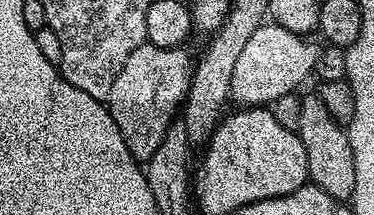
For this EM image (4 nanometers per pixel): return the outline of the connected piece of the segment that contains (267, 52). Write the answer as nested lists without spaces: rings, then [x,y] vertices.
[[[264,23],[253,31],[249,43],[245,43],[245,51],[237,58],[237,65],[233,67],[230,100],[239,107],[267,107],[271,102],[281,99],[281,95],[296,92],[299,84],[308,76],[312,76],[315,60],[319,57],[320,46],[306,45],[304,38],[293,31],[285,31],[285,27],[274,23]]]

